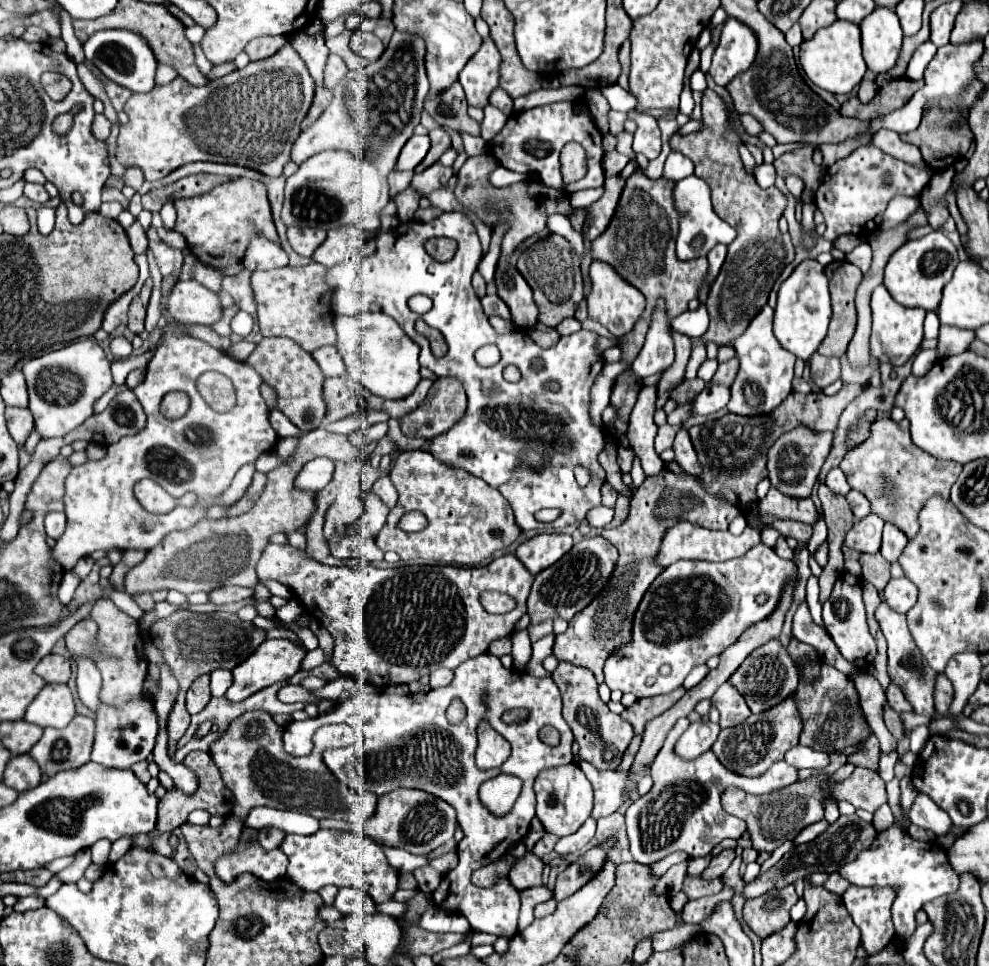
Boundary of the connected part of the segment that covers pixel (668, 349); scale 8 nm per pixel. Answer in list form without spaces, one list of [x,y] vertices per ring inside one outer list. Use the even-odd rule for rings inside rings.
[[[659,299],[642,351],[634,359],[630,371],[636,377],[650,377],[664,373],[666,367],[670,367],[672,363],[674,363],[674,343],[670,337],[670,321],[666,315],[664,300]]]

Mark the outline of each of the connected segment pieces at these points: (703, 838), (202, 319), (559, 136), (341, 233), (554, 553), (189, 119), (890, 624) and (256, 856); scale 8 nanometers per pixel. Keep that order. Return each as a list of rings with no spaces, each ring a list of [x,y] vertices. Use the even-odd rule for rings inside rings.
[[[684,717],[678,719],[678,723],[672,727],[664,747],[650,767],[654,787],[644,797],[634,801],[626,811],[630,853],[638,863],[650,865],[680,849],[694,857],[694,853],[700,853],[700,849],[708,849],[708,843],[720,843],[726,837],[740,839],[746,831],[746,823],[728,815],[720,805],[720,797],[726,787],[738,787],[752,795],[764,795],[772,793],[774,789],[792,785],[798,777],[796,769],[786,761],[774,763],[762,777],[740,777],[728,771],[712,751],[702,753],[694,761],[682,761],[672,753],[672,735],[682,735],[688,725],[690,721]]]
[[[178,281],[166,299],[170,315],[182,323],[214,325],[222,317],[222,305],[214,291],[198,281]]]
[[[560,101],[542,107],[534,107],[522,113],[514,113],[500,133],[488,141],[490,153],[496,161],[514,173],[538,173],[542,183],[554,189],[564,187],[562,171],[560,171],[560,151],[566,143],[580,143],[586,149],[586,175],[580,181],[572,181],[566,185],[568,193],[576,193],[590,187],[602,187],[604,183],[604,169],[602,169],[602,133],[590,121],[590,117],[582,113],[574,113],[574,103]]]
[[[352,225],[328,231],[326,241],[314,251],[312,259],[326,267],[334,267],[350,259],[364,245],[364,233]]]
[[[542,533],[524,541],[516,549],[516,557],[532,575],[536,575],[542,569],[554,565],[564,553],[572,549],[572,545],[572,537],[566,533]]]
[[[286,43],[274,57],[252,61],[244,69],[218,77],[202,87],[194,87],[182,77],[176,77],[168,85],[156,85],[150,93],[134,93],[124,113],[130,121],[120,127],[116,159],[128,167],[140,167],[146,181],[164,179],[170,171],[192,161],[220,161],[238,163],[258,169],[270,177],[282,175],[282,167],[290,161],[290,147],[300,135],[300,123],[306,117],[314,99],[314,79],[308,73],[306,63],[296,49]]]
[[[882,603],[876,609],[876,619],[880,623],[880,629],[888,641],[888,675],[892,679],[894,685],[898,685],[904,693],[906,699],[910,701],[910,705],[914,707],[916,713],[924,713],[928,717],[934,717],[934,699],[932,699],[932,691],[934,691],[934,677],[936,673],[930,669],[930,665],[922,659],[918,647],[914,645],[910,631],[906,627],[906,615],[900,615],[896,611],[892,611],[886,603]]]
[[[256,841],[248,845],[238,845],[234,855],[220,857],[216,861],[216,875],[230,883],[240,873],[252,873],[264,881],[274,881],[278,877],[284,877],[288,865],[288,857],[276,849],[276,851],[264,851]]]

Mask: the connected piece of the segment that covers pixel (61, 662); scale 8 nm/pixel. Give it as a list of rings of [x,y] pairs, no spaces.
[[[46,655],[34,669],[46,683],[68,683],[70,679],[70,659],[62,655]]]

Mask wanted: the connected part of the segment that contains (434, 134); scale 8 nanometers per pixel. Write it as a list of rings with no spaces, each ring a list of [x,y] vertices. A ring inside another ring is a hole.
[[[438,127],[438,129],[430,131],[430,141],[432,141],[430,151],[428,151],[428,155],[426,155],[422,162],[414,169],[416,174],[428,169],[432,163],[436,163],[436,161],[440,159],[440,155],[450,147],[450,135],[446,133],[444,127]]]

